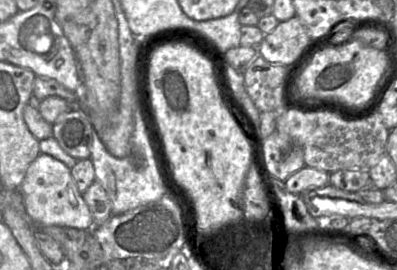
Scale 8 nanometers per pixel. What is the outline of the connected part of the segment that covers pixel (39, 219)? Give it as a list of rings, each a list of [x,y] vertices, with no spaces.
[[[39,153],[30,164],[19,187],[28,219],[35,226],[64,226],[91,230],[94,220],[83,194],[78,190],[71,170],[51,155]]]

